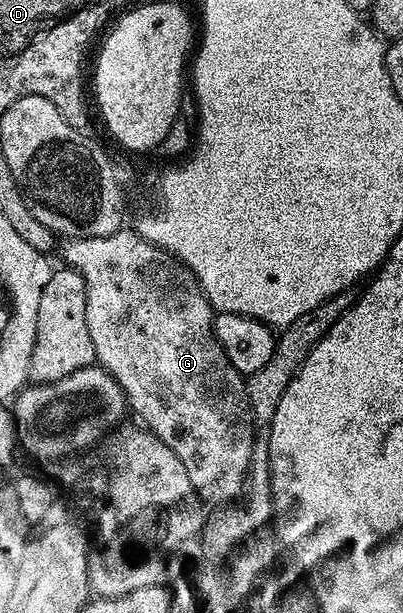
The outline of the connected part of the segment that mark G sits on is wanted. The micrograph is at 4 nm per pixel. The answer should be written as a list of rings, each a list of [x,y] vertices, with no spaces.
[[[124,227],[118,229],[113,235],[104,237],[72,237],[64,240],[63,257],[68,266],[78,269],[85,279],[85,323],[89,327],[89,339],[93,339],[95,348],[95,360],[100,369],[104,369],[119,384],[123,393],[127,396],[128,406],[140,417],[146,428],[155,436],[162,439],[165,447],[185,463],[185,471],[189,471],[189,483],[193,483],[195,493],[199,500],[208,506],[221,506],[234,502],[235,497],[243,493],[243,484],[247,481],[247,472],[251,469],[251,456],[255,453],[255,429],[253,418],[249,412],[249,406],[245,396],[245,377],[238,373],[229,363],[225,351],[220,347],[219,340],[215,337],[216,310],[211,310],[211,301],[206,292],[199,288],[194,273],[186,265],[180,265],[171,254],[159,249],[153,243],[149,243],[134,228]]]

